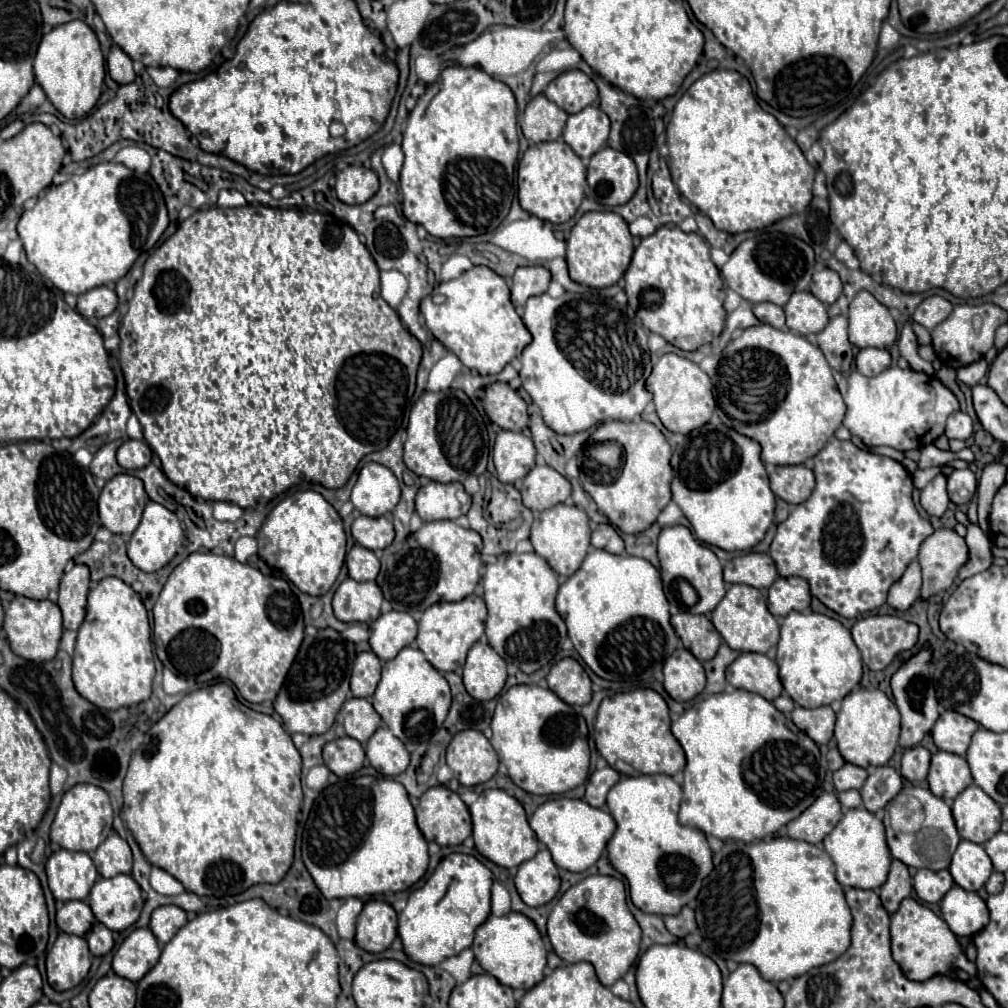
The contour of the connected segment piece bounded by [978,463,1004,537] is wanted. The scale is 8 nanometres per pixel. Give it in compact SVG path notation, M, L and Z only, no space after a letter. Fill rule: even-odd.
M988 463L984 467L980 483L978 483L978 525L988 537L990 537L988 515L992 509L992 499L1002 485L1004 485L1004 465L1002 463Z

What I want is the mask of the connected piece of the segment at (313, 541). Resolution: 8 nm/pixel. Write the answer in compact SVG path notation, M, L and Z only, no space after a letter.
M304 491L280 501L260 527L258 555L280 569L302 593L324 595L334 585L346 555L346 533L336 509L316 491Z

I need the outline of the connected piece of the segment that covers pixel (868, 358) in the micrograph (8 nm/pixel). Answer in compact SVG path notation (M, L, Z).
M872 347L860 349L854 363L862 375L872 377L872 375L878 375L880 371L884 371L886 367L890 367L890 353L884 349L872 349Z

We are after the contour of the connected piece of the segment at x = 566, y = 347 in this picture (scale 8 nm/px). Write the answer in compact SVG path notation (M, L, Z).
M542 293L528 299L522 319L532 333L532 343L526 345L520 355L522 387L540 407L540 413L552 431L562 435L580 433L606 419L632 421L644 411L646 403L652 399L652 393L646 391L646 379L652 371L648 333L628 307L620 307L610 297L598 301L590 295L586 299L582 293L564 293L562 297L552 299L548 293Z

